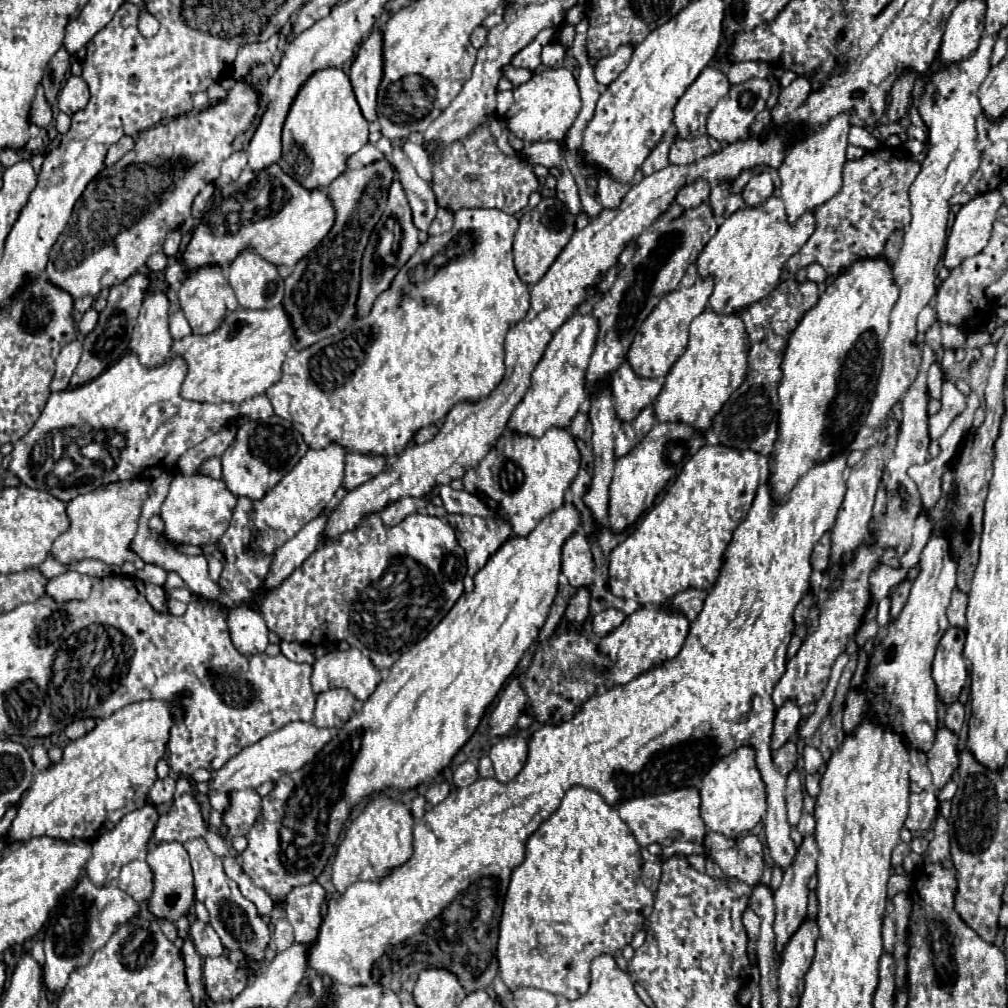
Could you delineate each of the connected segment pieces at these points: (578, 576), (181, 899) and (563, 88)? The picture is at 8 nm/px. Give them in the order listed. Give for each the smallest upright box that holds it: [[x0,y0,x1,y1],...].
[[563,529,595,589],[145,841,193,923],[507,67,581,141]]

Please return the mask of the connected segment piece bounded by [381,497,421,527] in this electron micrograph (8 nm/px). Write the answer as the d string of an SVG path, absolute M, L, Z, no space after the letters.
M403 497L403 499L395 501L395 503L389 503L389 505L381 511L381 519L383 519L383 523L385 523L387 527L391 527L391 525L399 523L403 517L407 517L407 515L411 515L411 513L417 513L417 511L421 511L421 509L419 509L419 501L417 501L415 497Z

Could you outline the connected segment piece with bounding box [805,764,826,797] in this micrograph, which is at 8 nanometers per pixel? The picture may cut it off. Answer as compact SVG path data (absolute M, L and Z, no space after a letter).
M826 764L823 765L817 773L807 775L807 779L805 779L805 791L807 791L811 797L817 797L817 795L819 795L819 781L821 781L821 777L823 777L825 766Z

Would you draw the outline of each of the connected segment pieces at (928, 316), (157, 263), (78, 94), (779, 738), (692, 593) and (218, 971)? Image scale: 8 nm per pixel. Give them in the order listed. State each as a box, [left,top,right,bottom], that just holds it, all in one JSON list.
[[917,307,937,333],[145,253,167,271],[57,77,91,115],[771,701,801,747],[675,589,705,621],[203,955,249,1001]]

